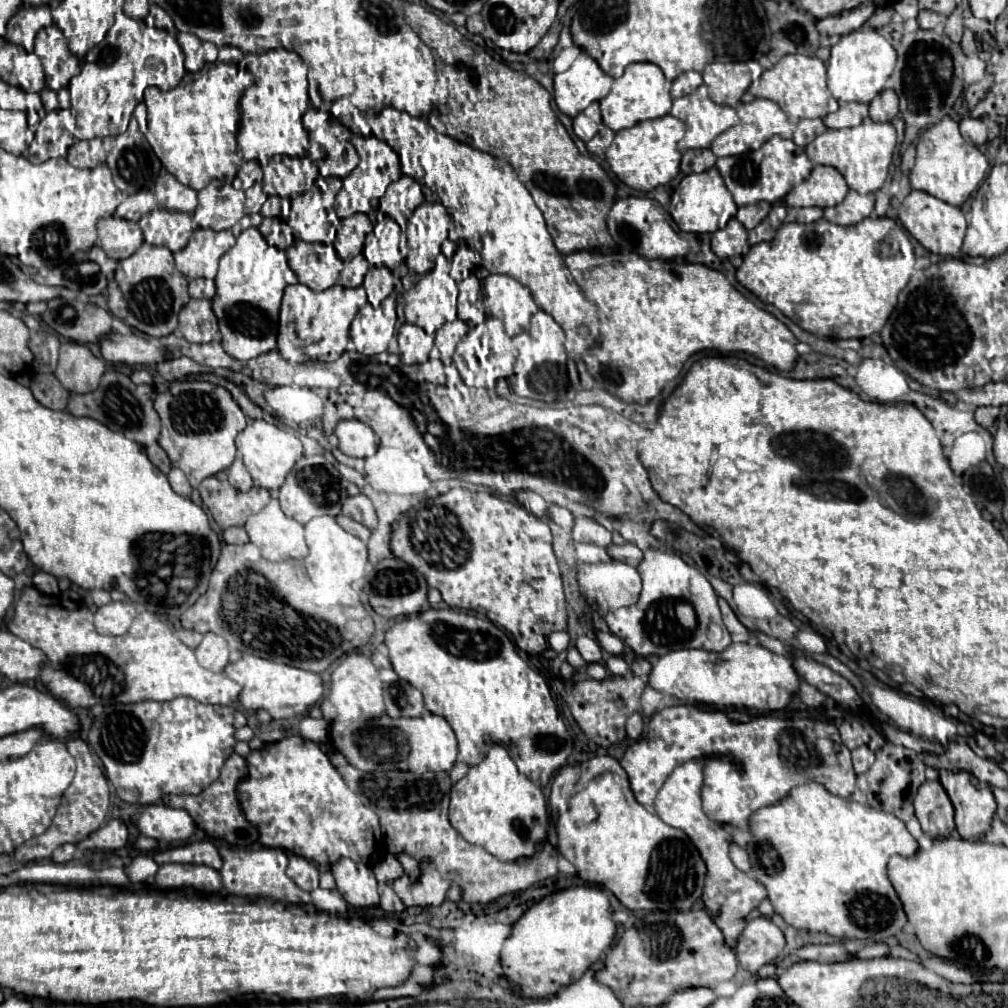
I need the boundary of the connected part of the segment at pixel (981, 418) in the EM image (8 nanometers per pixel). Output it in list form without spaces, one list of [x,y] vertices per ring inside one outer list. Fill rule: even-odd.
[[[978,407],[976,413],[974,413],[974,419],[976,419],[976,423],[980,427],[988,429],[990,425],[994,425],[994,421],[998,419],[998,415],[1000,415],[998,407]]]

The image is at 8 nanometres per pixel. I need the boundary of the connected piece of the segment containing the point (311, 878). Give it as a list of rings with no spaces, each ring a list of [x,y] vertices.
[[[290,855],[288,877],[304,891],[318,889],[318,865],[314,861]]]

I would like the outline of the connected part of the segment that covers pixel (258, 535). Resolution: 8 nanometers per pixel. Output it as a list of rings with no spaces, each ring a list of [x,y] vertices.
[[[272,495],[270,496],[272,501],[260,513],[254,513],[252,517],[248,517],[248,521],[244,523],[244,531],[248,533],[250,543],[254,543],[260,549],[260,553],[266,561],[286,561],[286,559],[306,557],[308,555],[308,545],[306,545],[306,539],[304,539],[306,523],[298,523],[298,521],[286,517],[280,509],[278,497],[274,499]]]

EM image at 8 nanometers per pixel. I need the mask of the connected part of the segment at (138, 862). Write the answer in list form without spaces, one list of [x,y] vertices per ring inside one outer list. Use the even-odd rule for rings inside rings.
[[[138,855],[132,859],[132,863],[126,867],[126,873],[128,877],[134,881],[134,883],[140,883],[140,881],[148,881],[152,877],[156,877],[158,873],[158,863],[148,857],[148,855]]]

